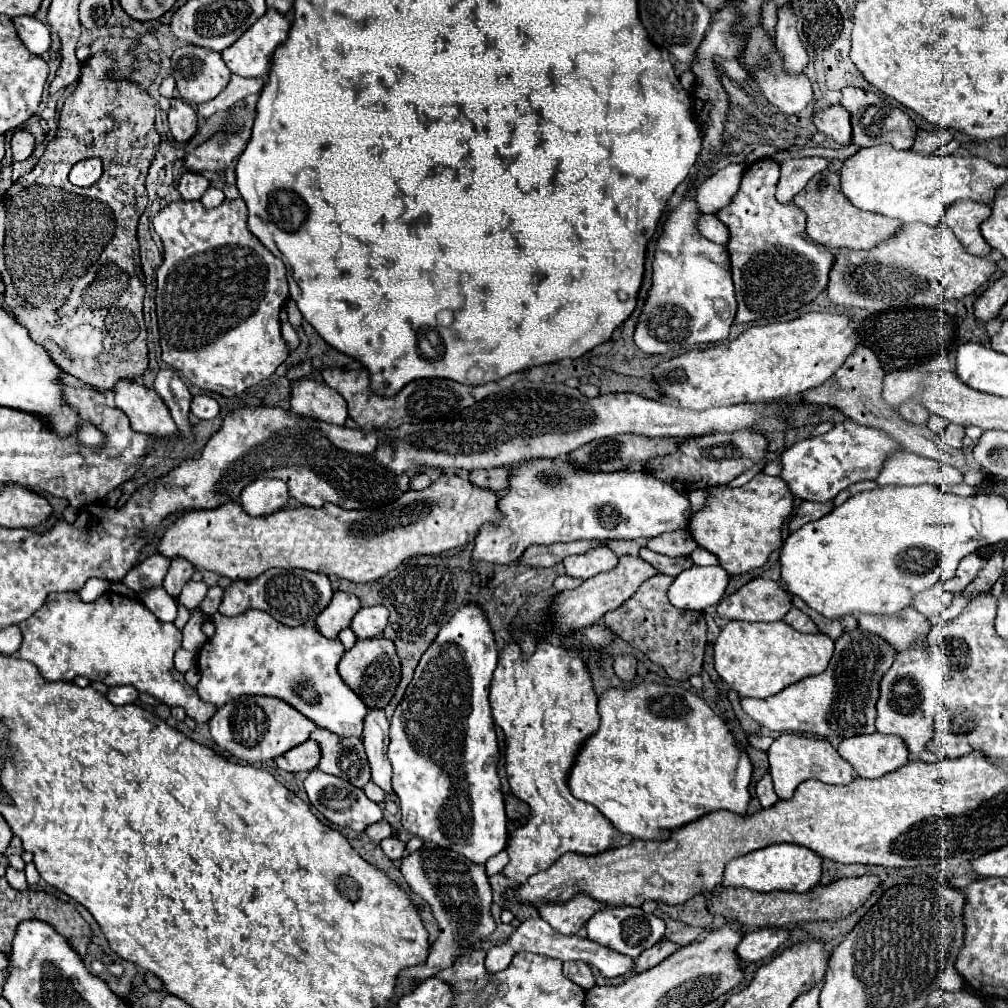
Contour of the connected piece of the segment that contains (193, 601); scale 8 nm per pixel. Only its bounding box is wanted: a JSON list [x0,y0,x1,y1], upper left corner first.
[178,580,208,610]

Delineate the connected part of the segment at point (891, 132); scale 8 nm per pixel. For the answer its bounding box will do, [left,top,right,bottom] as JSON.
[842,88,916,150]

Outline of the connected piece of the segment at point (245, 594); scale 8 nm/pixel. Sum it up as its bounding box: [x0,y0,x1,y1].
[220,568,334,626]

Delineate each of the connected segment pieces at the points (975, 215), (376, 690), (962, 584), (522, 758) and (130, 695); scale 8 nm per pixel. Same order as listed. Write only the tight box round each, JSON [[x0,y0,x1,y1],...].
[[942,200,992,258],[338,636,400,708],[942,554,982,594],[490,640,632,882],[106,686,138,706]]

